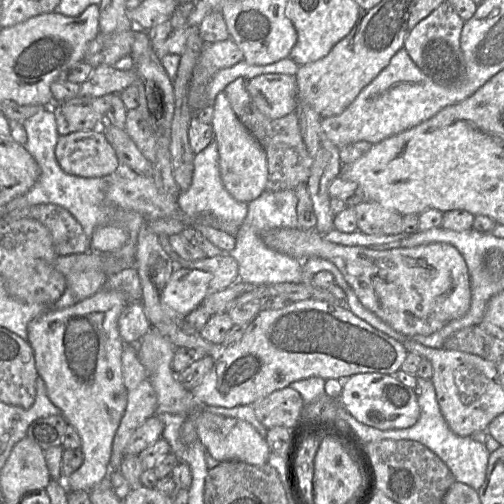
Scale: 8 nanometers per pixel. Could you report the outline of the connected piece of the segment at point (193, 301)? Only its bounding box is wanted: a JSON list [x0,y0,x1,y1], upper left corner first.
[163,268,212,318]

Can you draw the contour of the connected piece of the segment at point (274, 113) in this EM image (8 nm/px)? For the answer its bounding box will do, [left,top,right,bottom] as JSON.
[246,75,298,119]

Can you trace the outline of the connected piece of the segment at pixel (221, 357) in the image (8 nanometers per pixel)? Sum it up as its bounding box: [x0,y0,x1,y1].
[191,298,408,408]

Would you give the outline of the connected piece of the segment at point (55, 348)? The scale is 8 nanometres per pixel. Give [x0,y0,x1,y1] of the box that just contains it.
[27,288,127,492]

